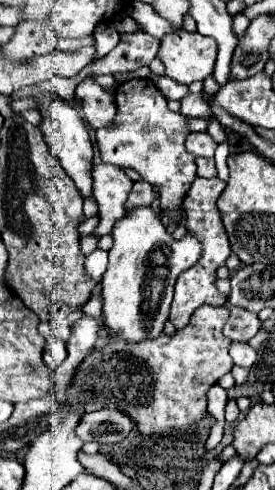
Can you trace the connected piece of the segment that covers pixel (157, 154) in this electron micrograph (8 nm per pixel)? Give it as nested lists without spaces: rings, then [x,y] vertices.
[[[125,81],[115,91],[117,117],[115,121],[97,131],[97,147],[101,161],[117,167],[135,169],[141,179],[161,187],[161,209],[169,209],[171,219],[181,219],[179,203],[189,191],[195,173],[195,157],[185,149],[185,137],[189,133],[185,117],[173,113],[167,107],[167,99],[155,87],[153,81]]]

